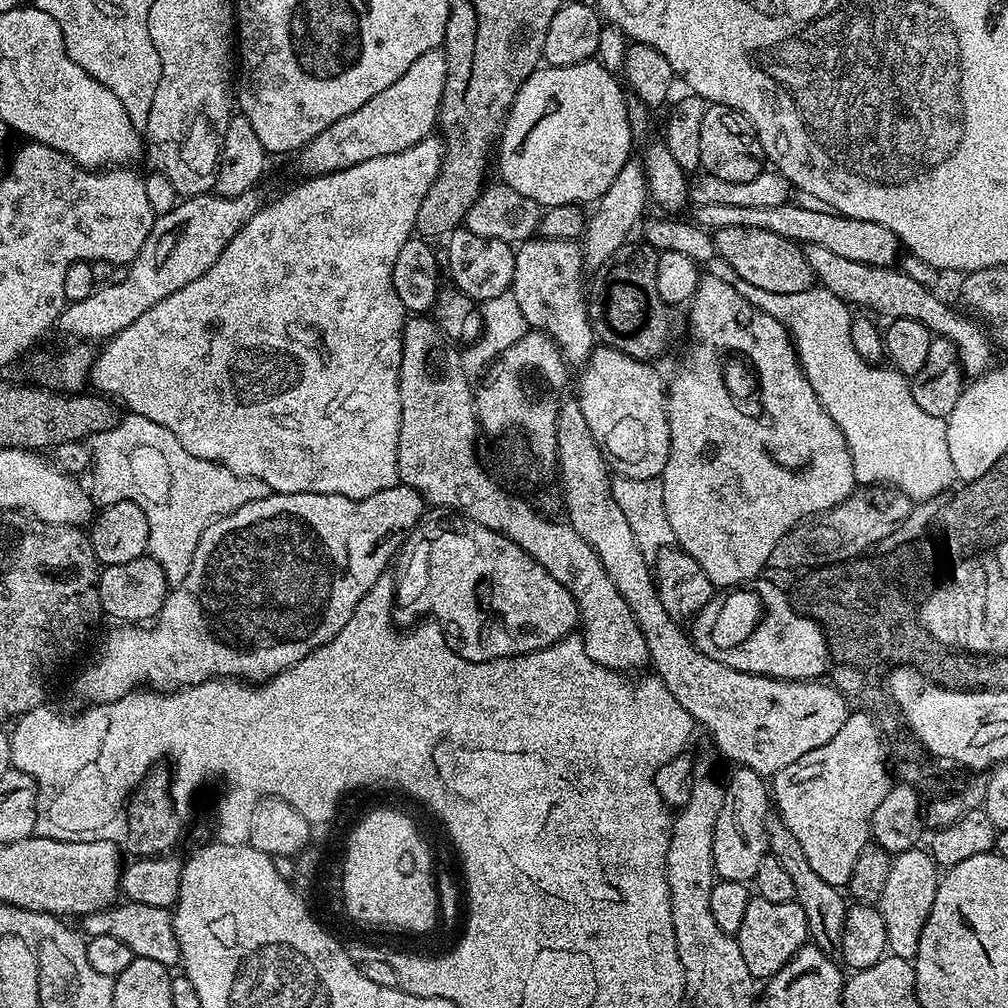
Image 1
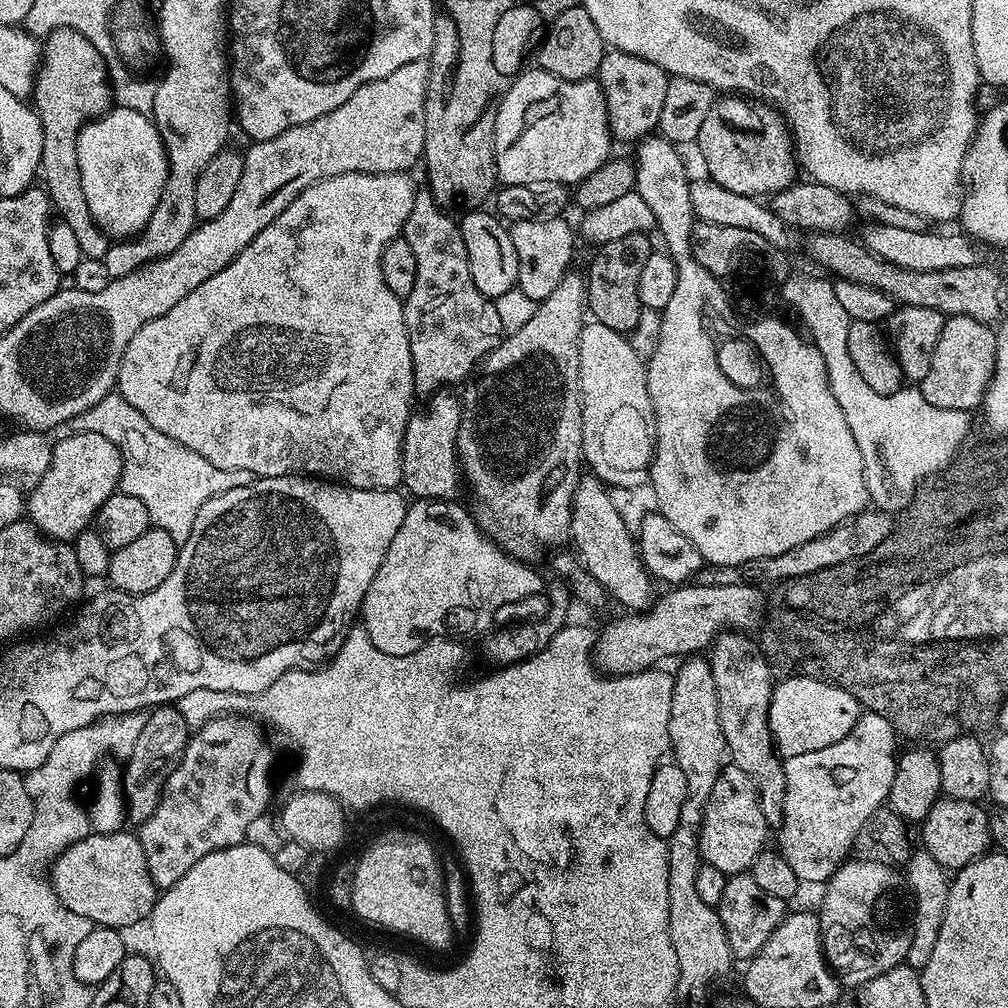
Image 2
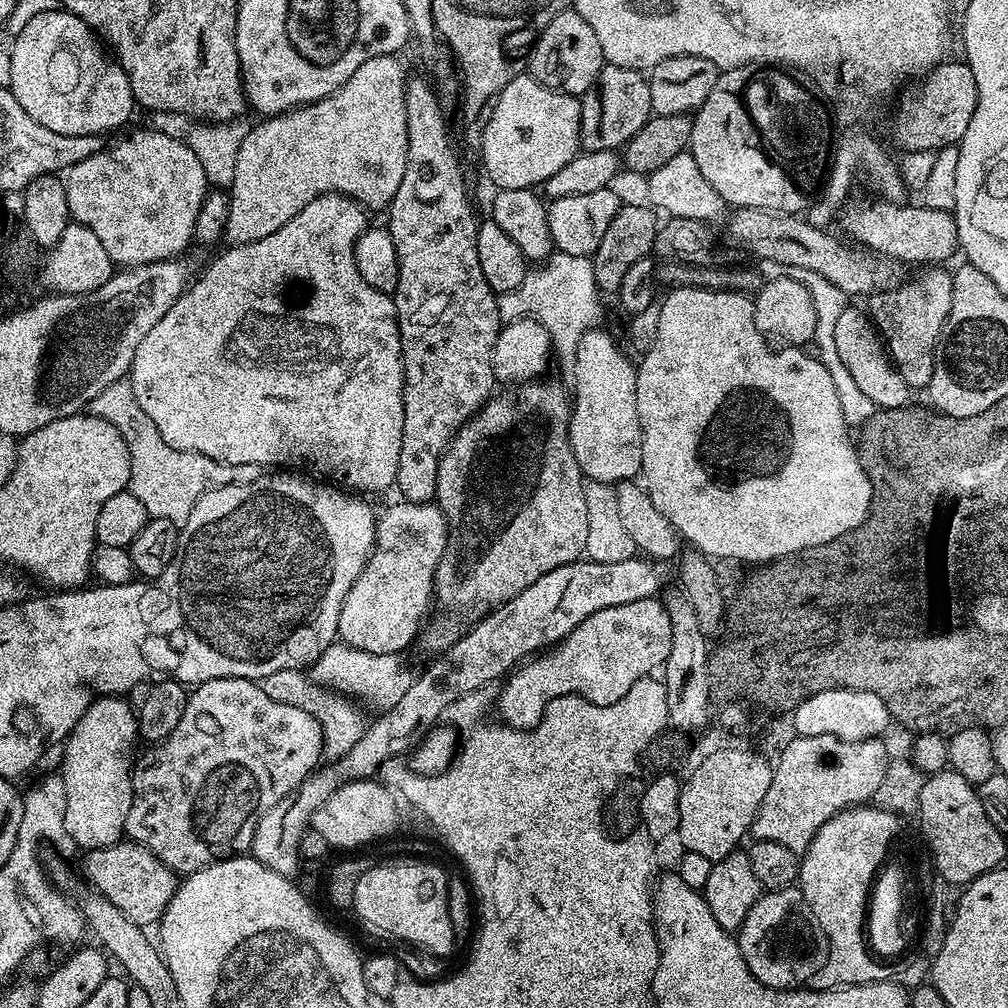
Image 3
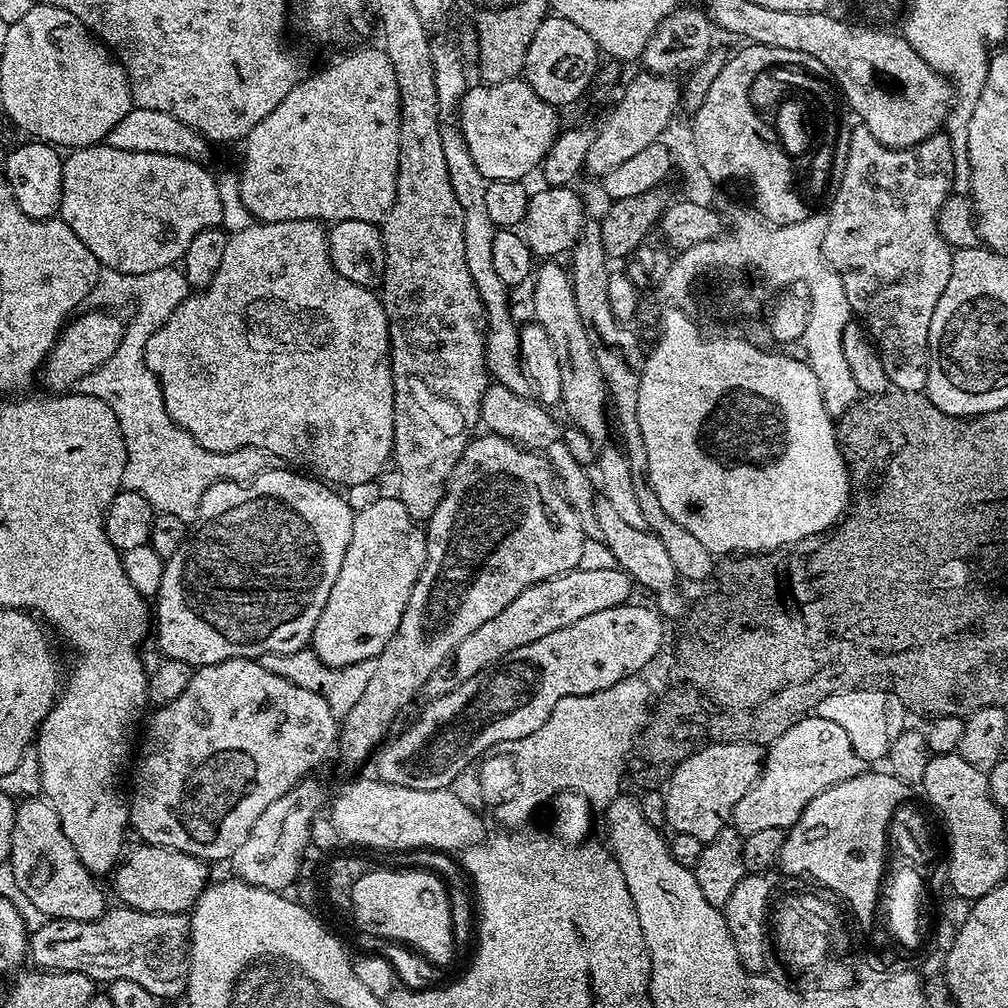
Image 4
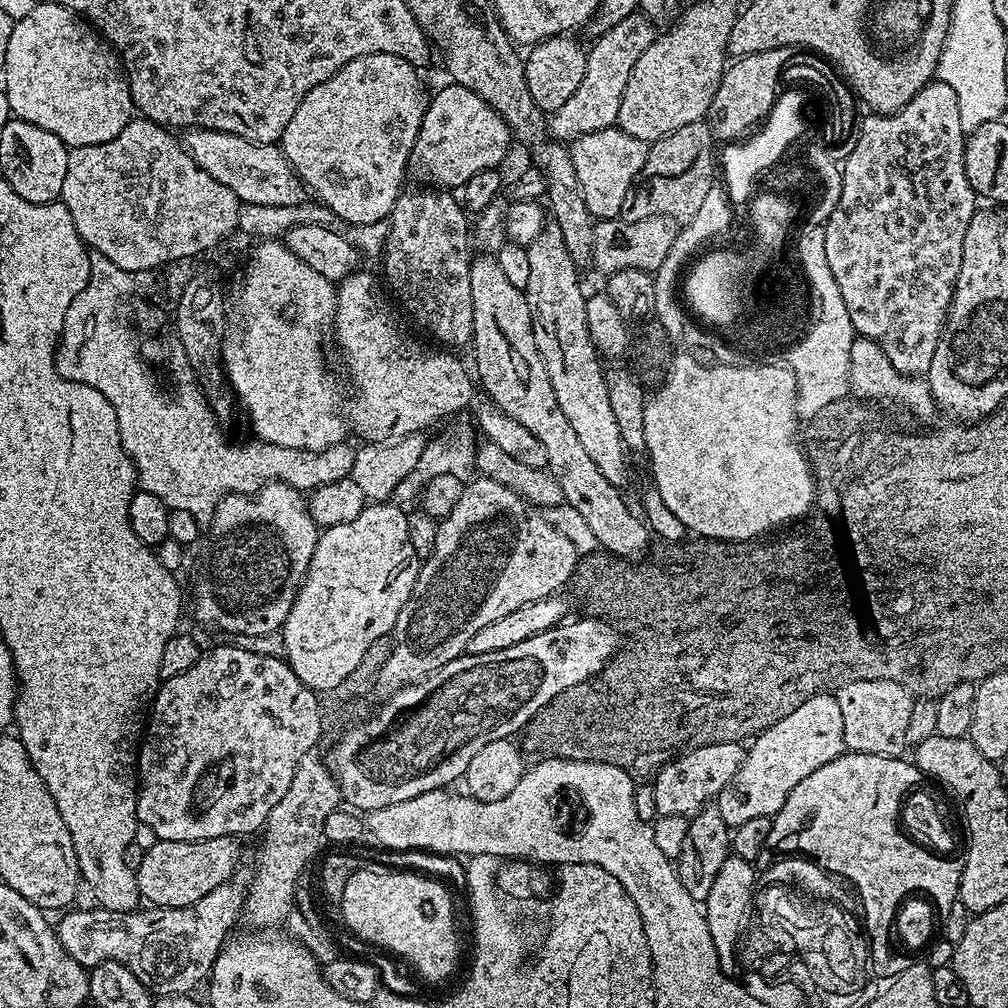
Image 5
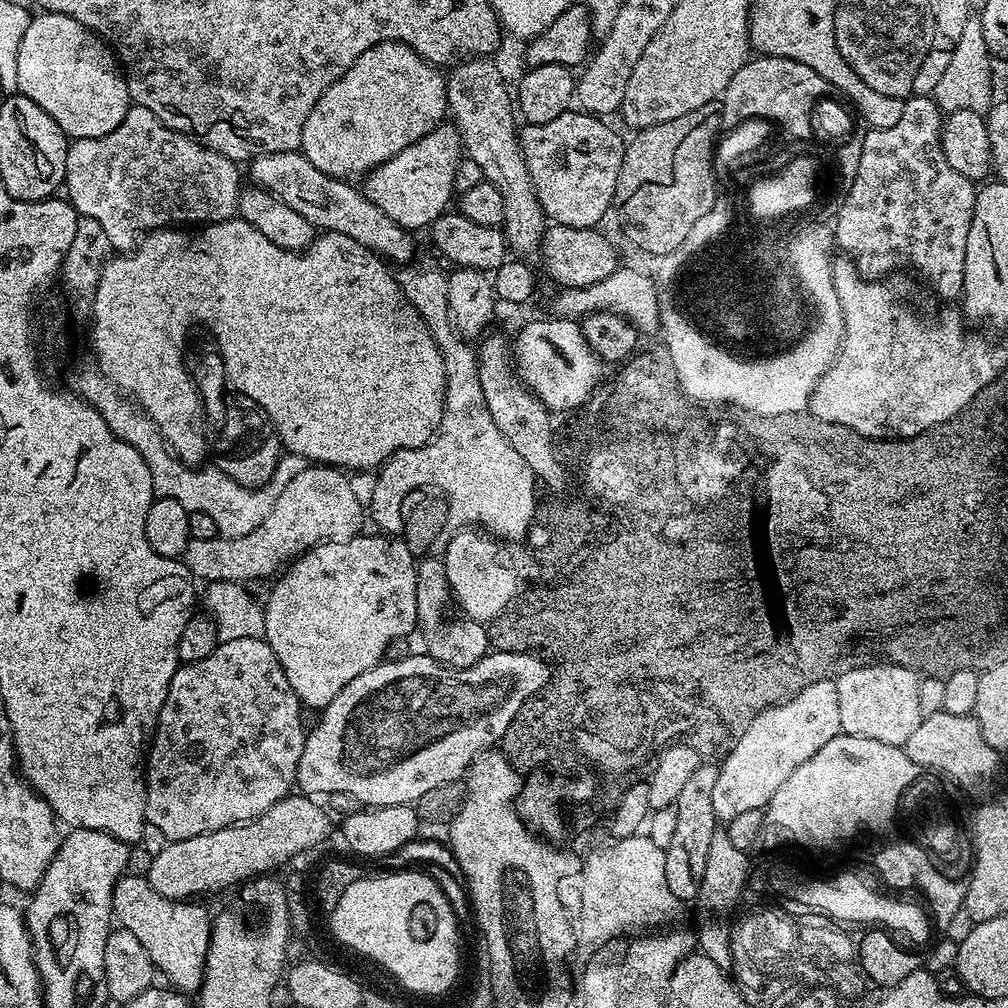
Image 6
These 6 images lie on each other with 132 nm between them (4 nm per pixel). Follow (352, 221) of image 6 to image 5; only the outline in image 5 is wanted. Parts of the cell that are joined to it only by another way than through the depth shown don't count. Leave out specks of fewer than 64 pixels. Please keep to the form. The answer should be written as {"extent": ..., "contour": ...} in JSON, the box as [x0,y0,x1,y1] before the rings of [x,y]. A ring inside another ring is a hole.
{"extent":[182,128,308,208],"contour":[[[212,128],[187,129],[183,133],[182,143],[195,164],[233,190],[243,204],[296,208],[308,196],[300,176],[277,145],[252,143],[236,134],[226,134]]]}

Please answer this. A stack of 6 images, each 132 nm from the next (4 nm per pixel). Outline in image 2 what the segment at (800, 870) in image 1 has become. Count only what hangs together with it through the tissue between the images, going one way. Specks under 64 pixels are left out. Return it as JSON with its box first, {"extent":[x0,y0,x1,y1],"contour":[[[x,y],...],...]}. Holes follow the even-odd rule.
{"extent":[710,630,786,830],"contour":[[[725,630],[712,642],[710,663],[714,674],[714,690],[718,694],[718,722],[726,738],[731,763],[750,778],[757,791],[762,817],[769,829],[776,830],[784,820],[786,774],[784,760],[776,751],[768,725],[770,698],[774,687],[773,665],[750,639],[752,638],[745,633]]]}

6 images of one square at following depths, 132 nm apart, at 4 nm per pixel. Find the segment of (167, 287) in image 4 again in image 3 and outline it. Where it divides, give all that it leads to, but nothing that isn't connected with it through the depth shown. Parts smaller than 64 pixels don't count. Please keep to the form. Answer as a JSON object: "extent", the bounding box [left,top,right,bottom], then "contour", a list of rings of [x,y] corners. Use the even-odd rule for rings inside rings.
{"extent":[87,379,262,526],"contour":[[[127,379],[116,380],[110,386],[106,386],[106,390],[102,390],[98,394],[98,398],[89,402],[87,411],[93,416],[101,416],[102,419],[118,426],[118,430],[126,438],[126,446],[130,450],[128,488],[134,494],[134,498],[138,498],[138,502],[142,502],[142,506],[146,506],[151,518],[166,518],[177,526],[182,526],[190,518],[198,498],[202,498],[202,494],[206,494],[211,488],[221,488],[227,484],[249,484],[262,474],[261,465],[258,464],[219,464],[214,462],[214,458],[206,458],[197,452],[183,452],[182,450],[174,450],[174,454],[162,454],[164,450],[160,444],[158,444],[158,452],[156,452],[156,444],[154,444],[156,440],[150,442],[150,450],[148,450],[150,418],[146,418],[146,410],[142,410],[142,406],[138,406],[138,398],[134,398],[134,390]]]}

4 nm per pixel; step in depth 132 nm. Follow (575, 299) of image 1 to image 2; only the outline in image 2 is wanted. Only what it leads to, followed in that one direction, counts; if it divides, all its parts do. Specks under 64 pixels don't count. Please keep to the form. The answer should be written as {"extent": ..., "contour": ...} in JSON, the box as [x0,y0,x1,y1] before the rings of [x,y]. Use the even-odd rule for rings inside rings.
{"extent":[508,215,577,302],"contour":[[[558,215],[511,221],[508,233],[514,242],[514,251],[518,253],[516,287],[526,294],[526,298],[537,302],[545,300],[554,294],[558,282],[562,282],[564,275],[573,267],[572,255],[576,252],[577,237],[573,225],[571,228],[564,219],[563,215]]]}

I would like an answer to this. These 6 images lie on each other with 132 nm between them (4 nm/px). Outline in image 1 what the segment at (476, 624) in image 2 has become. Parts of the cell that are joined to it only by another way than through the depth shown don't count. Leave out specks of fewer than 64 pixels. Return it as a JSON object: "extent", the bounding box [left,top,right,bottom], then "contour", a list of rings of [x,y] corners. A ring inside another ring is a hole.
{"extent":[392,514,580,662],"contour":[[[431,514],[425,515],[423,519],[421,519],[420,523],[416,525],[416,529],[409,534],[408,539],[404,541],[404,547],[398,556],[398,564],[400,560],[400,576],[398,575],[398,579],[396,580],[396,603],[392,609],[392,619],[396,621],[397,625],[400,626],[412,626],[417,623],[421,618],[431,617],[435,623],[441,625],[444,629],[444,635],[448,637],[448,644],[453,648],[454,651],[457,652],[462,658],[466,658],[470,662],[486,662],[487,660],[501,660],[502,658],[506,658],[507,656],[521,656],[522,654],[526,654],[527,652],[537,652],[538,650],[542,650],[543,648],[550,648],[554,642],[558,642],[559,640],[565,640],[566,637],[573,635],[577,631],[578,625],[580,623],[580,611],[578,610],[578,606],[574,602],[574,598],[570,594],[570,590],[566,590],[566,586],[562,586],[562,582],[554,582],[554,578],[550,578],[550,574],[546,574],[546,570],[544,567],[537,562],[534,558],[530,558],[530,554],[526,554],[526,550],[522,550],[519,548],[517,544],[514,542],[510,542],[506,537],[501,534],[501,532],[495,532],[494,530],[490,530],[486,526],[482,526],[478,522],[474,522],[469,516],[465,516],[463,514],[436,514],[440,516],[431,516]]]}

